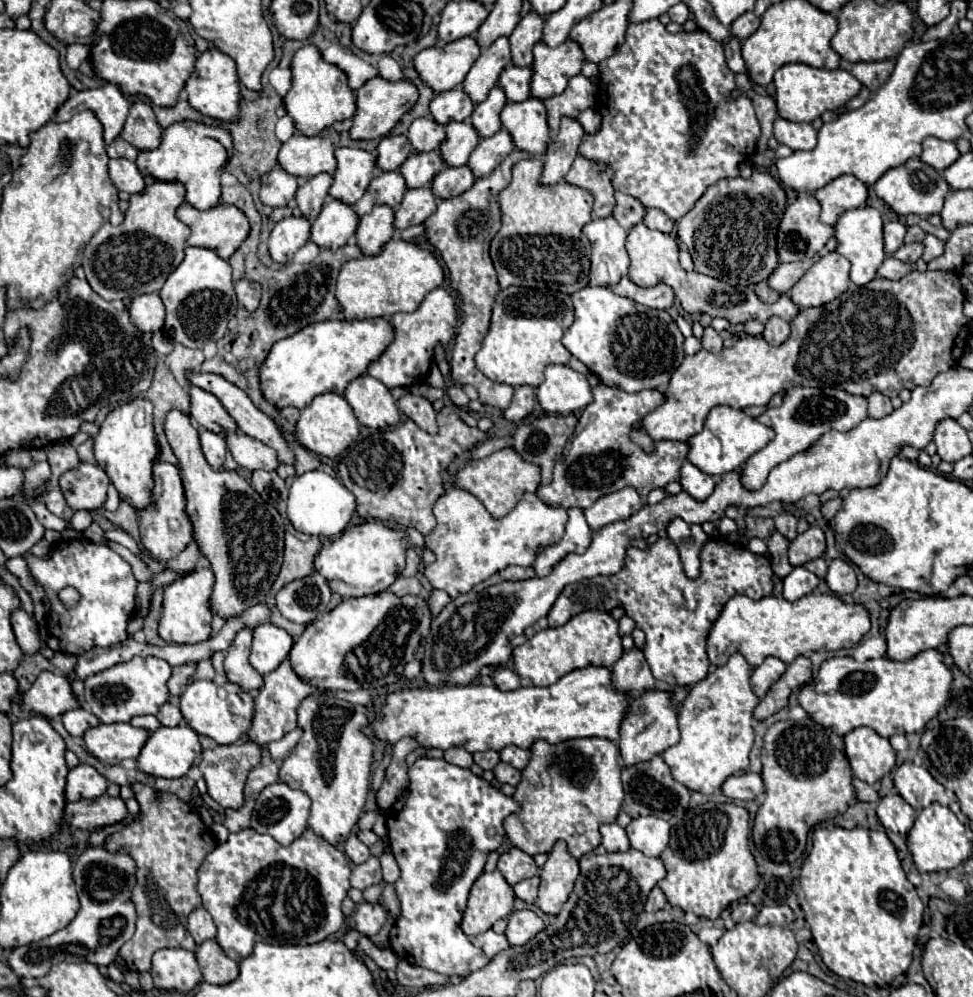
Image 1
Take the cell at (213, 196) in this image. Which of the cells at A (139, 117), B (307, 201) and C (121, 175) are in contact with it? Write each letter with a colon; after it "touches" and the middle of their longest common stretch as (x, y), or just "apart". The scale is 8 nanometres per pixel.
A: touches (159, 143)
B: apart
C: touches (138, 170)

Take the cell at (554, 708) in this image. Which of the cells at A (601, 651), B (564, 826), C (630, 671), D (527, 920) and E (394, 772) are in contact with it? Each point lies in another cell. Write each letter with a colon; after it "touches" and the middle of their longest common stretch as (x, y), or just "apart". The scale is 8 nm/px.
A: touches (567, 673)
B: touches (572, 738)
C: touches (613, 688)
D: apart
E: touches (408, 737)

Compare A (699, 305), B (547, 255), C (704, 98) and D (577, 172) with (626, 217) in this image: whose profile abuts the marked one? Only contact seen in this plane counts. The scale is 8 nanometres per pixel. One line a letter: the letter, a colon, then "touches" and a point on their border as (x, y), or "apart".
A: touches (634, 224)
B: apart
C: touches (631, 196)
D: touches (614, 202)

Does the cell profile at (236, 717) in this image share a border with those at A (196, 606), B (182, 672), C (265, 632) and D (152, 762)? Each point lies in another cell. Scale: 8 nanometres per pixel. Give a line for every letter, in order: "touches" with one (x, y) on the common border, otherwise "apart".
A: apart
B: touches (182, 692)
C: apart
D: touches (191, 728)

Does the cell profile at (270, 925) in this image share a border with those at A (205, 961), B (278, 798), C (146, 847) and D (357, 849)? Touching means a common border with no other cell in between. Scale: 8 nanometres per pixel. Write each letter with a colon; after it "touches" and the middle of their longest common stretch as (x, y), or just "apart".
A: touches (225, 952)
B: touches (275, 839)
C: touches (197, 875)
D: touches (346, 855)

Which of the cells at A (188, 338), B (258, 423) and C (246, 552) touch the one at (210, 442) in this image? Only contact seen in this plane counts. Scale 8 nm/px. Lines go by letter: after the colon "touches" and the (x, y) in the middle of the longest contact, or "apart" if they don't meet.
A: apart
B: apart
C: touches (204, 456)

